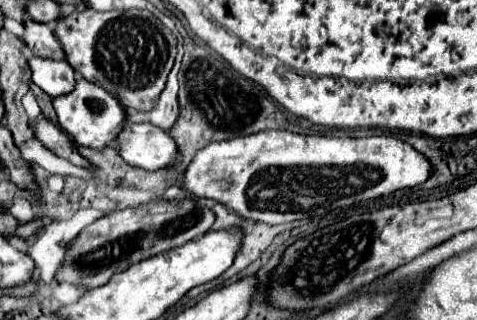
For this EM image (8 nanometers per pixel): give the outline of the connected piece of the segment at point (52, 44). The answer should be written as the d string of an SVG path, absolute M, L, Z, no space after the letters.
M25 19L25 33L23 43L31 49L33 55L47 57L47 59L65 59L63 49L59 49L59 41L55 41L55 33L51 25L37 23L33 19Z

